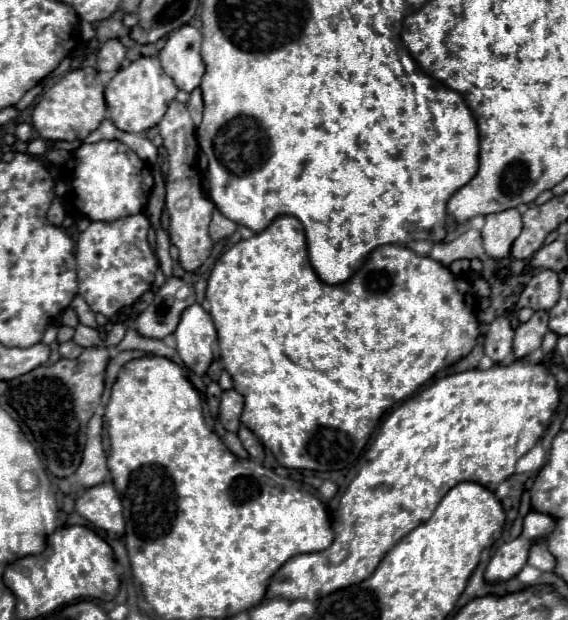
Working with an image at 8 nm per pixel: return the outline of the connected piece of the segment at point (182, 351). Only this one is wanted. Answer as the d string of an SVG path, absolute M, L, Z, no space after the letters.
M191 304L181 314L173 336L177 342L177 352L185 366L197 374L205 374L213 362L213 344L217 340L217 330L209 312L205 312L201 304Z

